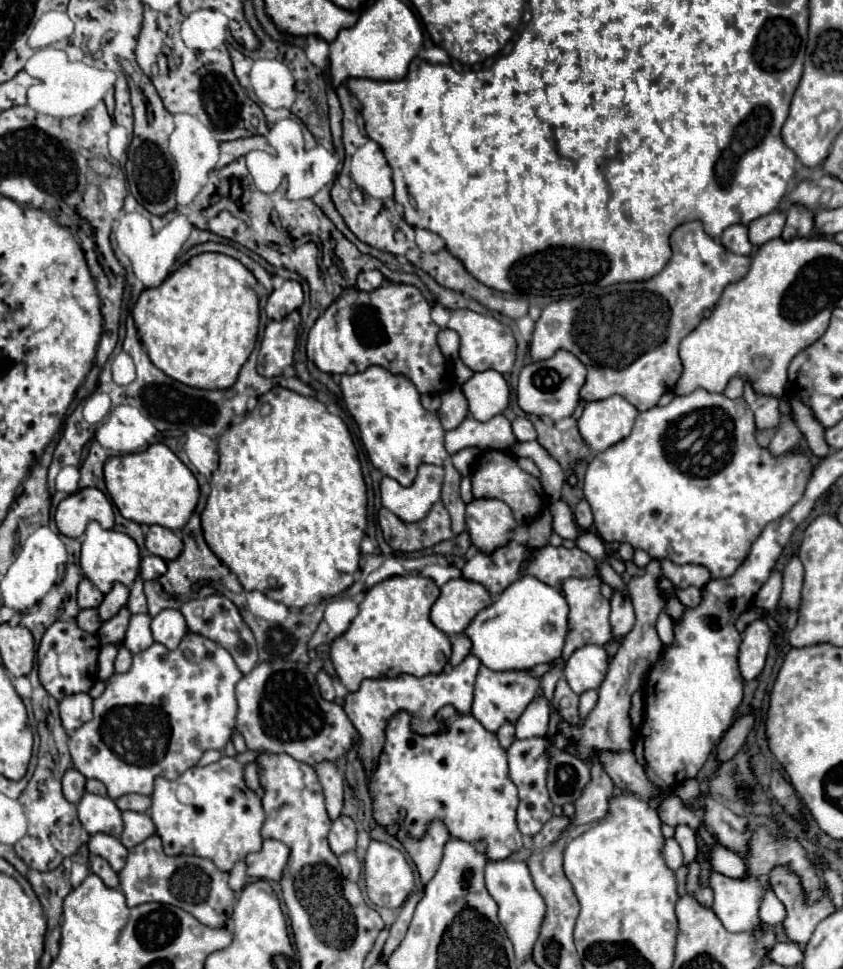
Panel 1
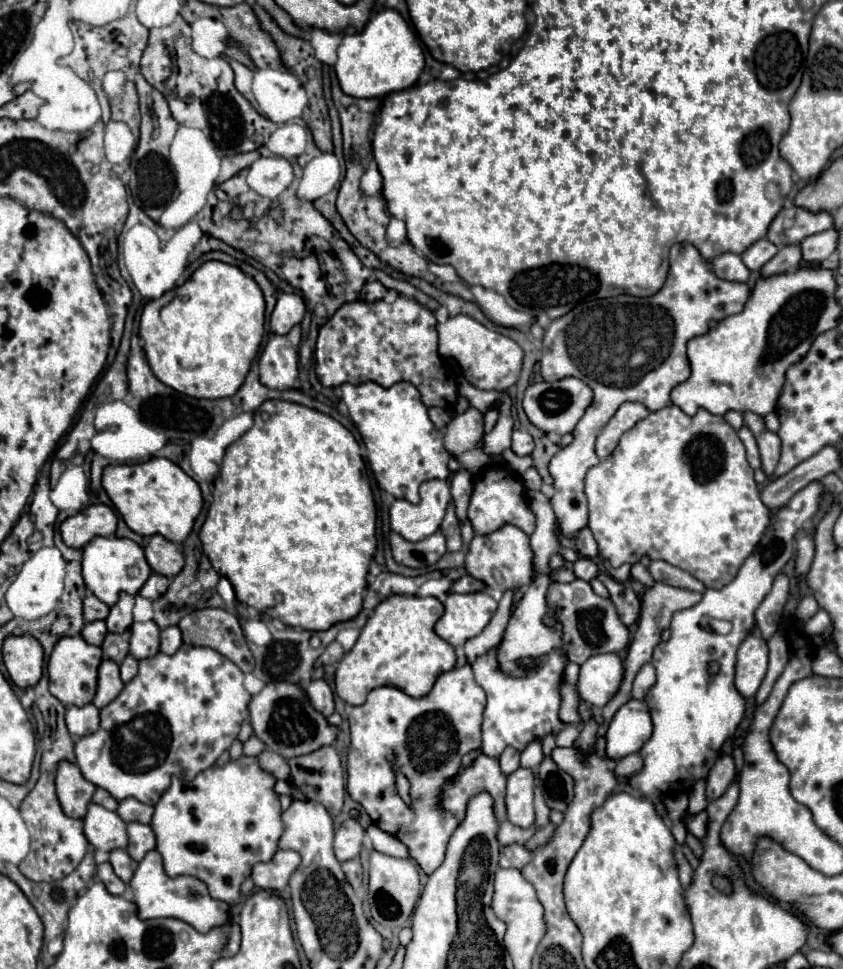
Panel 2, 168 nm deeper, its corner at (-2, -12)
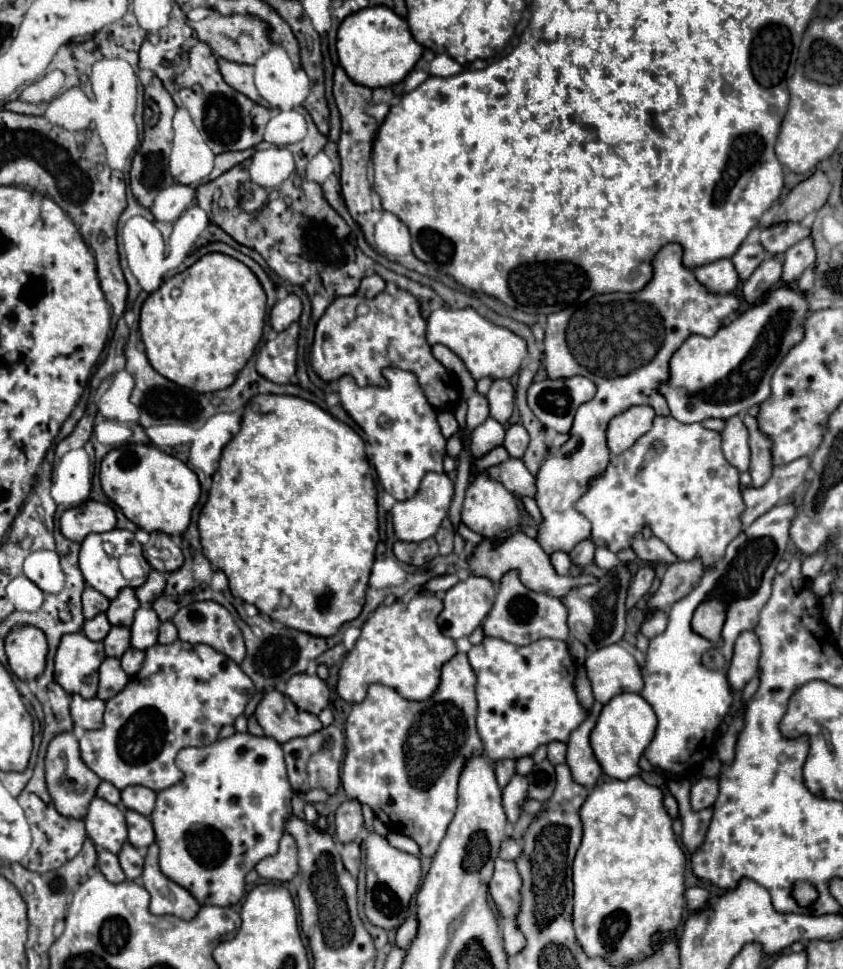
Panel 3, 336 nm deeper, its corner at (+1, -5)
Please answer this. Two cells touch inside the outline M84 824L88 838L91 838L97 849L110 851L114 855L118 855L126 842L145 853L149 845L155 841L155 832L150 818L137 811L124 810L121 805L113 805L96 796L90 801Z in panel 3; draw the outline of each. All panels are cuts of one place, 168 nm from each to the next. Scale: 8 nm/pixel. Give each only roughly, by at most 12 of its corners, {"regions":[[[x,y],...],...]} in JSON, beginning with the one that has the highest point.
{"regions":[[[96,797],[84,824],[97,849],[128,842],[124,808]],[[124,810],[128,843],[145,853],[155,841],[150,818]]]}

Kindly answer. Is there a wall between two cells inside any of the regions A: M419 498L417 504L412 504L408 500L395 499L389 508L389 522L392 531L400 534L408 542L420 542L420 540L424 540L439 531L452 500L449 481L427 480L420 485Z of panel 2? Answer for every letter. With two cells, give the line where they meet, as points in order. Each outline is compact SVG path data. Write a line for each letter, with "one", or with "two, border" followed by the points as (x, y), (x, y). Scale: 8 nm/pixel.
A: one

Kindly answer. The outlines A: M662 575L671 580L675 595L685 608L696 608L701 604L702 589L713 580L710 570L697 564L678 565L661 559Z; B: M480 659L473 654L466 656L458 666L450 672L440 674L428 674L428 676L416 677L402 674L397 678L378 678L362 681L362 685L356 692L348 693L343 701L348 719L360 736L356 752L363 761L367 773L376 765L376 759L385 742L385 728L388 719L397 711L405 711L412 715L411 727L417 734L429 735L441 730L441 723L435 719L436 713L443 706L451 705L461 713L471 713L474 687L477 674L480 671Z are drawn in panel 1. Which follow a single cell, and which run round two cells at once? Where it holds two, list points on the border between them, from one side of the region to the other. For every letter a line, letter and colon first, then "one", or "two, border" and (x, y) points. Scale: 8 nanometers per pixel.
A: two, border (701, 589), (691, 586), (674, 590)
B: one

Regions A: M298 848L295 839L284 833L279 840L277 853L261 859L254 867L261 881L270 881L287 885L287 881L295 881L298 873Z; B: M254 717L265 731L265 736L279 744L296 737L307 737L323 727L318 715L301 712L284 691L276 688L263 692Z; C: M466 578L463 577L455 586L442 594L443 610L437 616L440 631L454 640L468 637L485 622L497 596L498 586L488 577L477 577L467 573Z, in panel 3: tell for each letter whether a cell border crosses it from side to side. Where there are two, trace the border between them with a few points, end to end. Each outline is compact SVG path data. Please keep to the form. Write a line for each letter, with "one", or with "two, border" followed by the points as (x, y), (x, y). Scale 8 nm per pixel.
A: one
B: one
C: one

